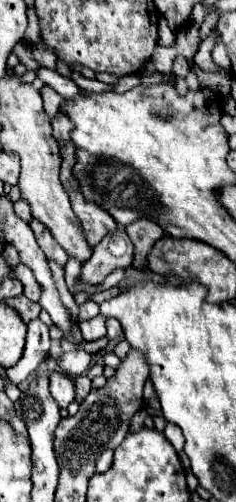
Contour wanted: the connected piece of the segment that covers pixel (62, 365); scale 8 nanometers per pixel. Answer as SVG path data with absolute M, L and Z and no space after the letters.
M74 349L70 353L64 353L58 359L58 371L64 373L64 375L68 375L68 377L86 373L88 365L90 365L90 355L84 349Z

